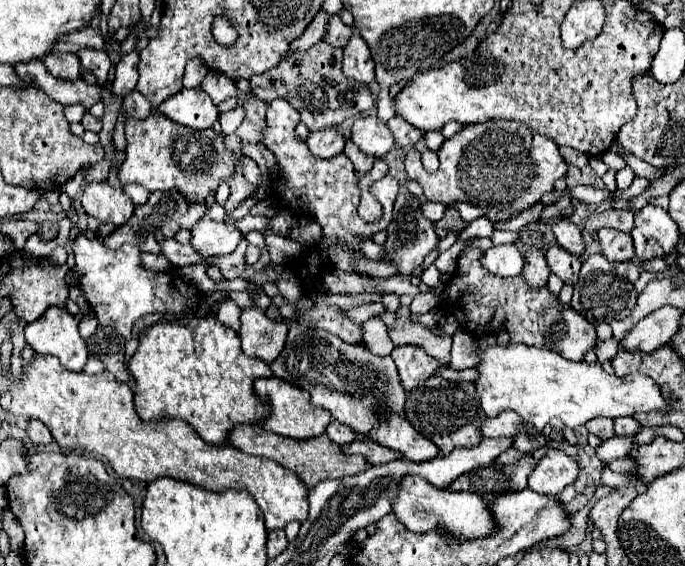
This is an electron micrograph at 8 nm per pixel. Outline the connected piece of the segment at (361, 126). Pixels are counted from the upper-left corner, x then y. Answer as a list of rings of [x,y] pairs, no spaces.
[[[359,116],[351,126],[351,140],[369,156],[383,156],[393,148],[393,134],[377,116]]]

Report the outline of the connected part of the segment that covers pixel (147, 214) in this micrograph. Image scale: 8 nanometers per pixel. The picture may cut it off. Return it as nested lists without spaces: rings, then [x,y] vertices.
[[[177,190],[153,192],[145,204],[135,208],[135,214],[129,220],[131,224],[127,224],[131,244],[143,252],[161,256],[163,252],[155,240],[155,230],[175,216],[183,216],[189,206],[191,204]]]

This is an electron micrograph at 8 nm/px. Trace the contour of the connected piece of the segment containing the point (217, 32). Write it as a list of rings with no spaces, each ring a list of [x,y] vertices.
[[[215,16],[211,28],[213,28],[213,38],[217,38],[217,44],[221,44],[225,48],[233,46],[237,42],[237,38],[239,38],[237,28],[233,26],[233,22],[223,18],[223,16]]]

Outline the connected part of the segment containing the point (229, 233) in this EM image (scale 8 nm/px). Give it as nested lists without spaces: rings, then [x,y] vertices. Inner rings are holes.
[[[201,218],[191,228],[191,244],[199,254],[231,254],[245,234],[227,222],[213,222],[211,218]]]

